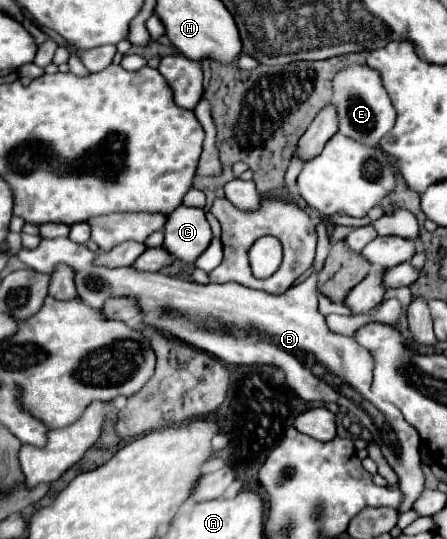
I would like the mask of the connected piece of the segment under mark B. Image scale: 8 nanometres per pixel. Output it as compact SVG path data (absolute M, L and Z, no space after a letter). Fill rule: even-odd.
M56 237L56 239L42 239L38 247L34 249L26 249L20 247L20 251L16 253L16 257L28 265L34 271L40 273L52 273L56 269L56 265L68 265L74 269L74 283L78 289L78 295L82 301L86 301L92 307L102 307L104 301L108 297L116 297L116 295L132 295L138 299L142 311L144 311L144 325L150 325L166 335L172 335L196 349L208 351L212 355L216 355L218 359L226 361L226 363L234 363L234 365L276 365L286 373L286 383L288 387L304 401L324 401L324 403L336 403L340 407L346 407L348 411L352 411L360 423L372 433L372 441L382 449L384 459L388 461L388 465L394 469L394 473L398 475L398 489L402 493L402 503L398 507L400 513L410 511L414 501L422 495L424 487L424 473L420 467L420 437L416 435L416 429L412 425L406 423L406 419L402 419L400 411L396 411L396 407L392 407L392 403L374 397L374 393L370 391L372 385L372 355L368 355L368 351L364 351L364 347L360 347L352 337L344 337L344 335L336 335L328 329L324 317L318 313L318 299L316 299L316 271L302 283L290 287L286 293L282 295L272 295L266 291L254 291L248 289L244 285L238 283L224 283L224 285L200 285L196 281L186 281L180 277L170 277L164 273L146 273L146 271L136 271L134 267L100 267L94 265L98 253L90 251L84 245L72 243L66 237ZM312 363L320 363L326 369L324 377L318 377L312 373Z

